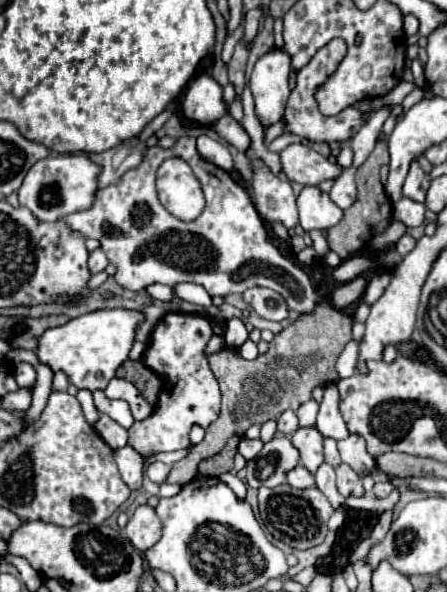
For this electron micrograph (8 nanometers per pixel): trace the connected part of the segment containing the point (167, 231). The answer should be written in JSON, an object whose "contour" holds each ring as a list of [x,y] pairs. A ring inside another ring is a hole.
{"contour":[[[193,137],[177,139],[173,149],[149,147],[137,171],[129,171],[119,185],[99,189],[93,205],[67,215],[65,223],[73,231],[101,241],[101,249],[109,261],[117,265],[115,279],[131,291],[145,289],[151,283],[163,283],[171,289],[177,283],[197,283],[203,285],[211,297],[227,297],[229,293],[243,293],[259,285],[279,291],[287,299],[289,309],[297,313],[311,311],[317,303],[317,291],[307,273],[271,245],[263,219],[251,203],[249,193],[237,185],[227,171],[203,161],[195,149]],[[169,157],[183,159],[195,169],[201,183],[207,203],[195,221],[185,223],[173,217],[157,197],[155,175],[159,165]]]}

